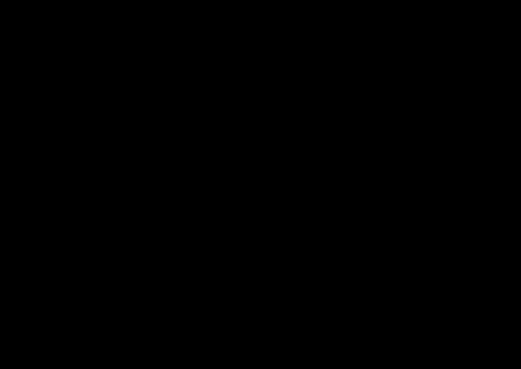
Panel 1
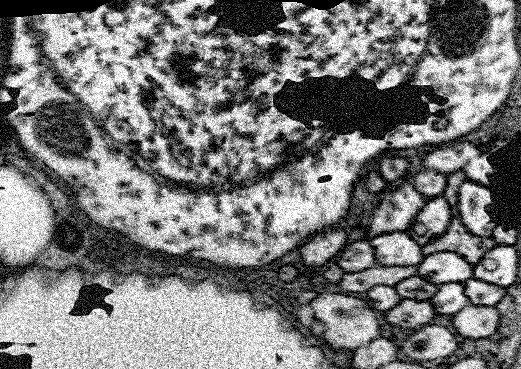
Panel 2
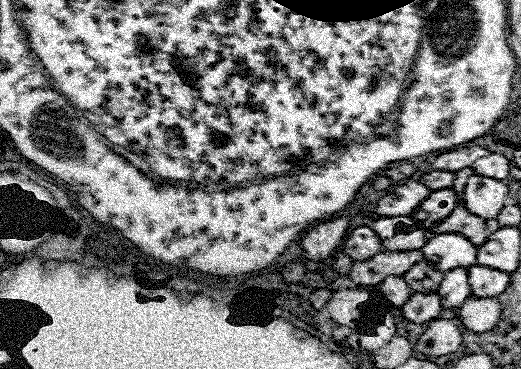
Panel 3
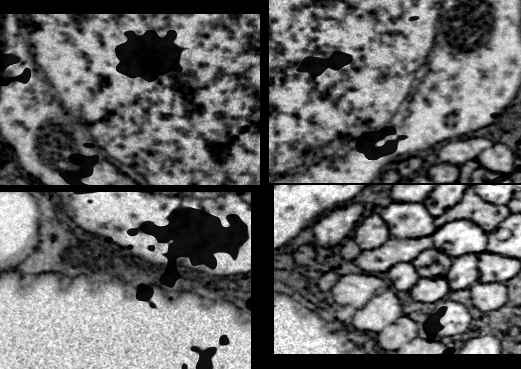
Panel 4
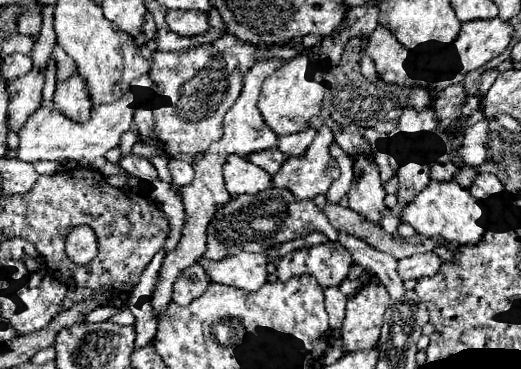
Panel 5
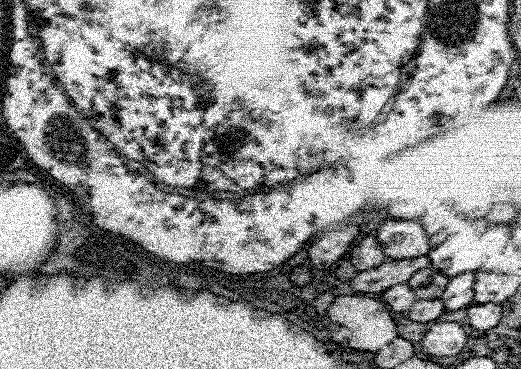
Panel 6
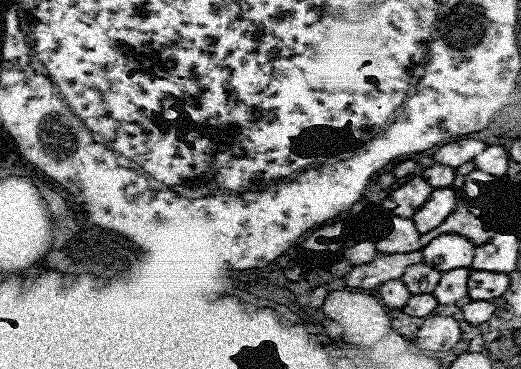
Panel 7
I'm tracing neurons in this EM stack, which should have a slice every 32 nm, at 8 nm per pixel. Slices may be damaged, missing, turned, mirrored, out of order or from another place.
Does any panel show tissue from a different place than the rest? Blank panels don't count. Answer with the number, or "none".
5

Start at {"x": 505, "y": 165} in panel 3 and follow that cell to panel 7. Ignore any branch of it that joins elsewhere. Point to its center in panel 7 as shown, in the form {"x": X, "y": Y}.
{"x": 495, "y": 161}

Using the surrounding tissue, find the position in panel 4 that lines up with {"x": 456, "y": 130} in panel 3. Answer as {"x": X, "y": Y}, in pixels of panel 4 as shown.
{"x": 461, "y": 119}

